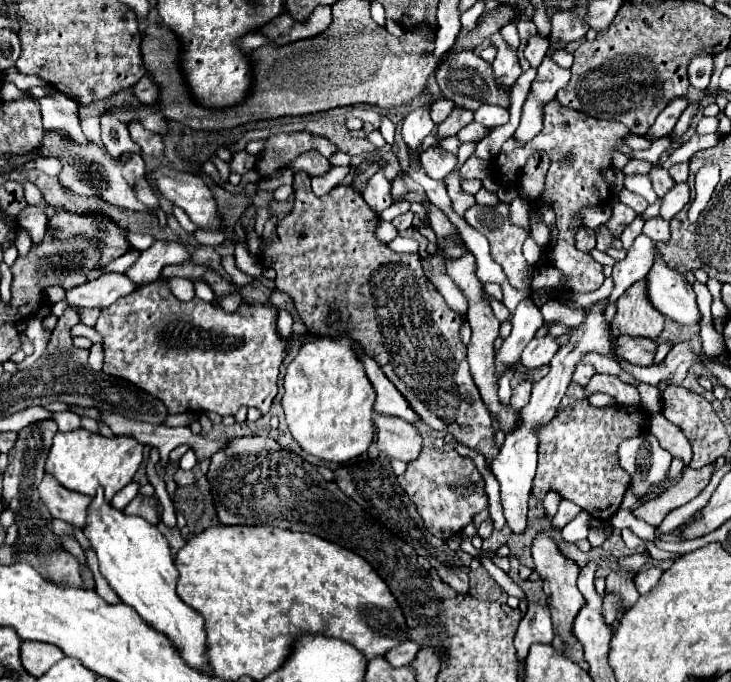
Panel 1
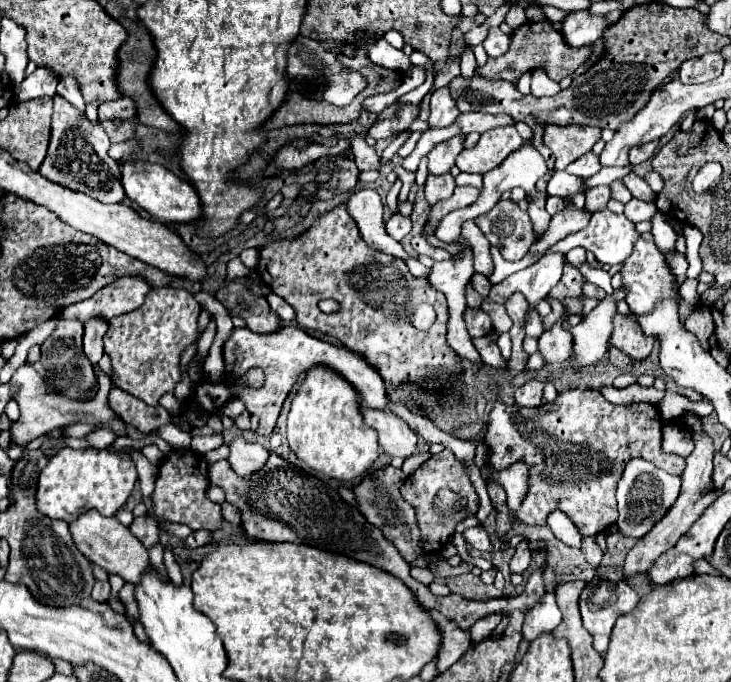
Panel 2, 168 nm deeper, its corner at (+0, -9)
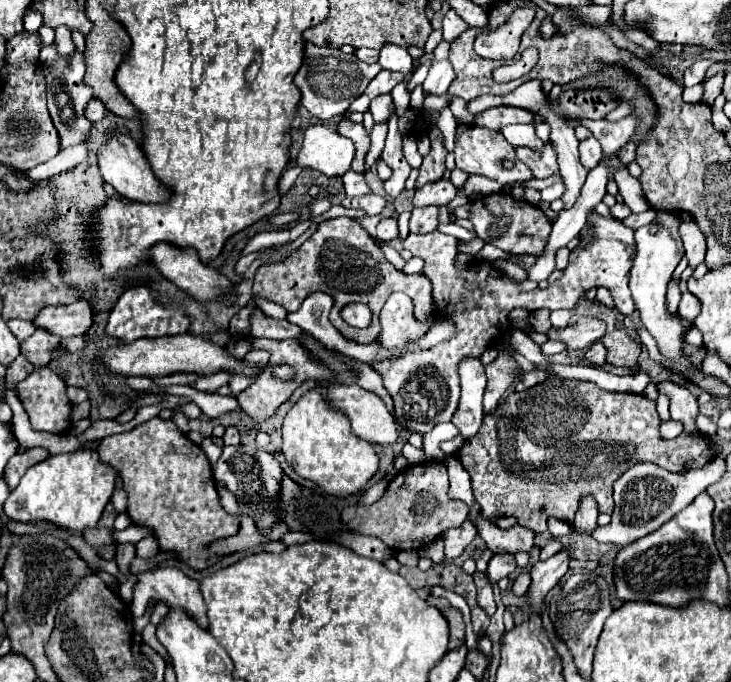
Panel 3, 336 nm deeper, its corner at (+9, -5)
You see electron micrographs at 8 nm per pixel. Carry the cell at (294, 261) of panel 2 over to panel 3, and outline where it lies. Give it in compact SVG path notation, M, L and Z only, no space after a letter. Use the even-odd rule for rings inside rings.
M339 216L339 218L331 218L331 220L321 222L319 228L315 230L315 234L307 242L303 242L301 248L293 250L281 262L269 260L269 262L261 264L255 274L255 284L253 284L253 294L259 294L275 304L281 304L287 312L297 312L301 308L303 300L311 292L317 292L317 290L333 296L335 306L331 310L331 324L341 332L343 338L353 340L357 344L371 344L379 338L379 334L381 334L379 312L381 312L383 304L387 302L387 298L395 290L401 290L401 292L407 292L409 296L413 296L415 318L419 322L425 324L431 320L429 316L435 314L429 278L423 274L409 276L401 270L395 270L385 260L379 246L367 234L367 230L363 230L357 220L347 218L347 216ZM349 264L351 264L351 268L347 268ZM349 278L357 278L357 280L349 280ZM335 280L345 280L345 282L343 282L343 286L335 286ZM351 302L363 302L369 306L373 318L367 328L355 330L341 318L341 310Z

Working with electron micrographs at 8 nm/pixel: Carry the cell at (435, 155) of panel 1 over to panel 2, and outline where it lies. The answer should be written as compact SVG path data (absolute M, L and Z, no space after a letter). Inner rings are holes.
M452 174L428 176L428 182L426 182L426 202L430 206L434 206L438 200L450 198L452 192L454 192L454 188L456 188L456 184L454 184Z

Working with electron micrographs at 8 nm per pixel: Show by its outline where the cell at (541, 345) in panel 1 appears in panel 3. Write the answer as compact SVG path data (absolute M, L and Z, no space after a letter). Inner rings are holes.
M579 318L573 326L565 328L549 328L547 338L553 342L563 342L567 350L579 350L585 348L597 340L601 340L605 334L605 322L599 318Z

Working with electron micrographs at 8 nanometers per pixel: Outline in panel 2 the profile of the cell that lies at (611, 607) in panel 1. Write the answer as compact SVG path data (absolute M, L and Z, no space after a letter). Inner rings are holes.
M596 574L588 584L586 588L582 590L580 594L580 600L578 600L578 606L580 606L580 616L582 616L582 624L586 626L586 630L592 634L592 646L594 650L598 650L600 654L606 652L608 648L608 640L610 640L610 632L618 620L618 616L622 614L628 614L636 604L638 604L638 594L626 584L626 580L608 580L604 586L600 584L600 576Z

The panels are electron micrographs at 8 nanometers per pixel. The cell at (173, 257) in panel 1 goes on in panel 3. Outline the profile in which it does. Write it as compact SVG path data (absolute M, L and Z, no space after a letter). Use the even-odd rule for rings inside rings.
M81 298L71 304L47 306L45 310L41 310L39 318L33 324L61 338L69 338L85 334L95 324L95 312L91 308L91 302Z

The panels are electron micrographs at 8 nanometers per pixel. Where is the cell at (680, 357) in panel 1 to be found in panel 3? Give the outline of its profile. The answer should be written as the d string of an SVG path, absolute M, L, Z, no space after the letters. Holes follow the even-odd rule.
M685 290L683 292L683 298L681 298L681 304L679 304L679 310L677 310L679 316L683 320L687 320L689 324L693 324L693 320L699 314L699 310L701 310L701 302L697 302L697 298Z

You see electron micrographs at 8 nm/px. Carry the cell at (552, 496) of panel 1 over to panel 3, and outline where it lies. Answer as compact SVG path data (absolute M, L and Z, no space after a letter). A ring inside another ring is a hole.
M549 518L549 532L553 534L553 538L565 538L569 534L573 534L573 528L571 524L559 520L559 518Z

